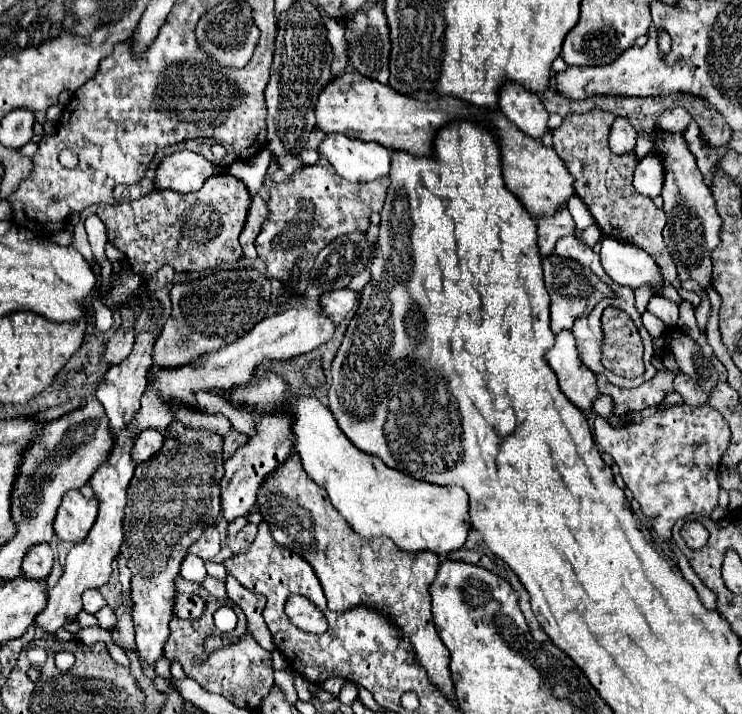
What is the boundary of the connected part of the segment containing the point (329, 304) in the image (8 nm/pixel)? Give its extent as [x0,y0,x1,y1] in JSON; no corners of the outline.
[325,290,361,324]

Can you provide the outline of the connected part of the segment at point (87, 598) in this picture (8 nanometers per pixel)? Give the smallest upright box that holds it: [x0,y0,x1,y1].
[83,590,107,614]

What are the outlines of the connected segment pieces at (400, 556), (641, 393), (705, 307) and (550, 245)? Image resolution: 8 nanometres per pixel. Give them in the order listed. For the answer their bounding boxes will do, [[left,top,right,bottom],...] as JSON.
[[257,452,453,698],[597,370,677,416],[695,296,709,330],[535,206,575,256]]

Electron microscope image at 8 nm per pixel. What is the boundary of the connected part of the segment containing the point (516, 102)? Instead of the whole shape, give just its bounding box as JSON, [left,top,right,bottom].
[497,82,549,140]

